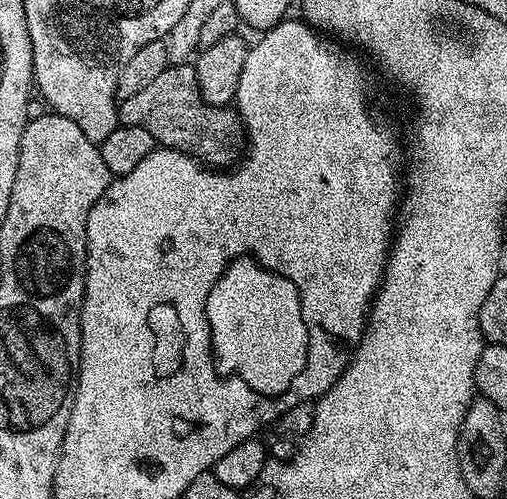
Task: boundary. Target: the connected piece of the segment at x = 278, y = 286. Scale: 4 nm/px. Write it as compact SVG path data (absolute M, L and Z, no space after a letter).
M250 255L234 258L206 301L215 369L248 383L263 397L277 397L305 368L309 340L302 301L286 277L264 269Z

